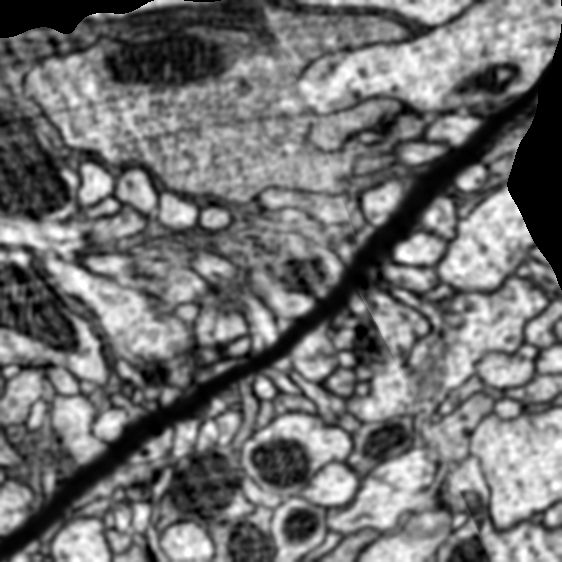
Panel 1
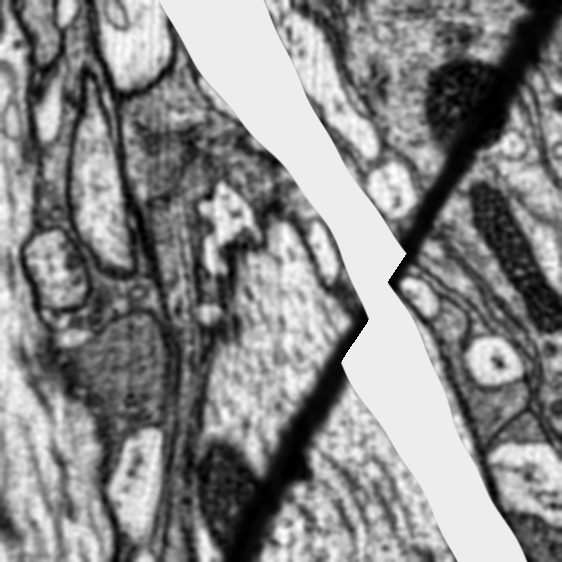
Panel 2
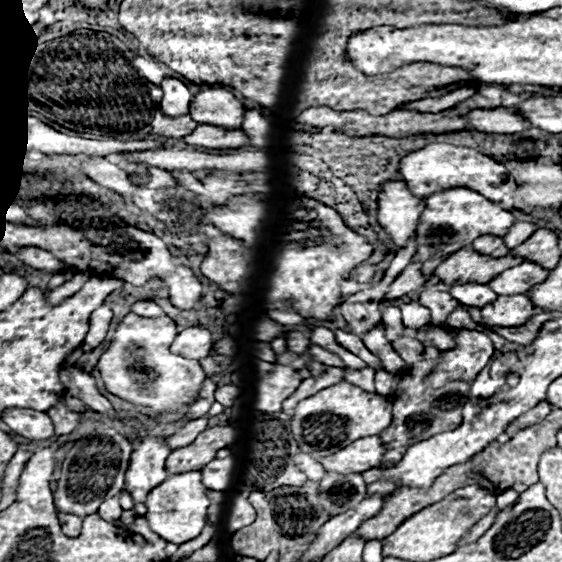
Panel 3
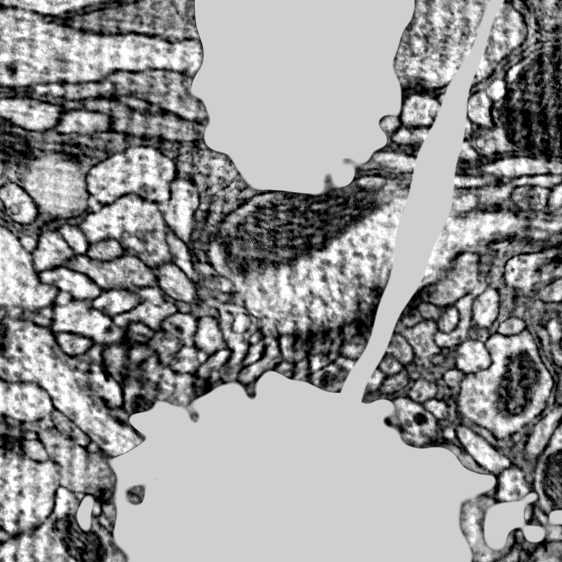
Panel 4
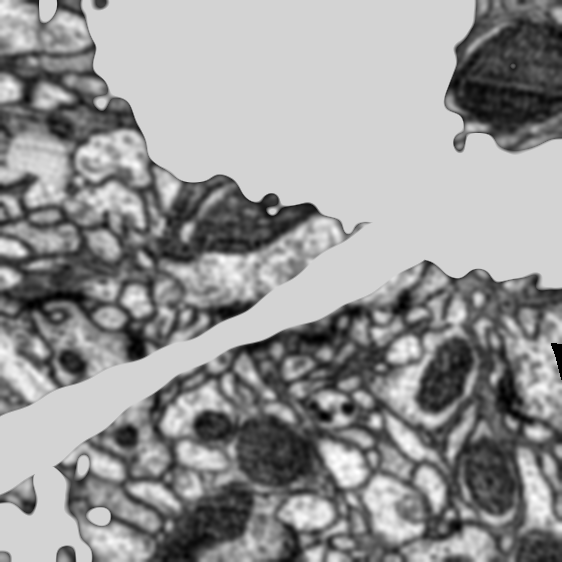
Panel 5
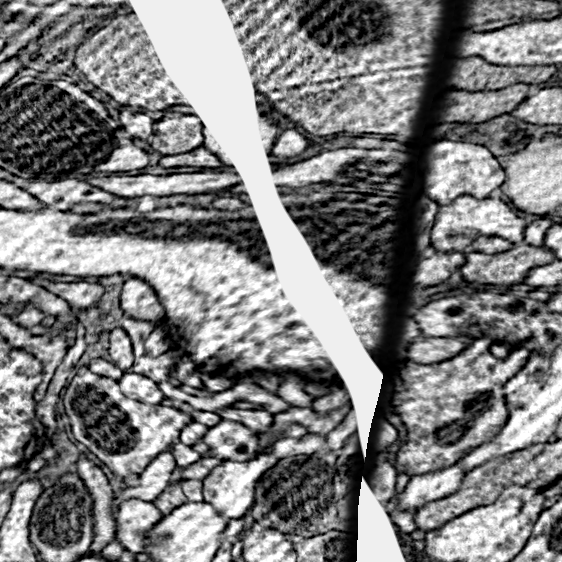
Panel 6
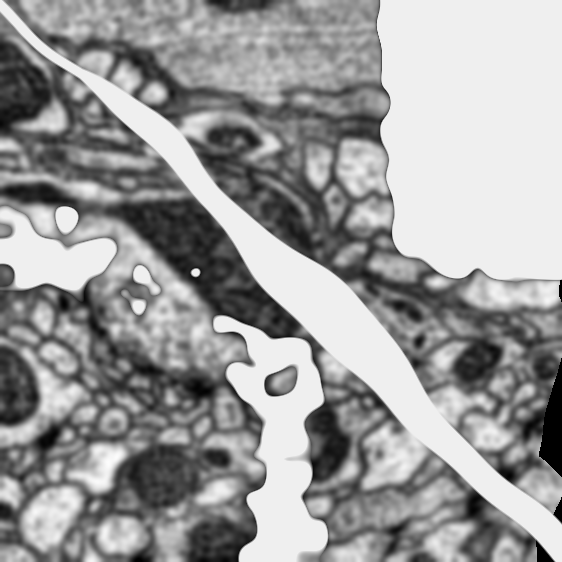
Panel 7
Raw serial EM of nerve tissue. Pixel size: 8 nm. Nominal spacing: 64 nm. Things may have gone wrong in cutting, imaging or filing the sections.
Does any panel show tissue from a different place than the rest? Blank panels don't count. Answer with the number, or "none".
2

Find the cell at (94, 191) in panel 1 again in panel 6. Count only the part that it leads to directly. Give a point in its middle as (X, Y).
(141, 126)

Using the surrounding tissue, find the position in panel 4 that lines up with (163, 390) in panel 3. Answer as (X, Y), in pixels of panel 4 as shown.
(500, 405)

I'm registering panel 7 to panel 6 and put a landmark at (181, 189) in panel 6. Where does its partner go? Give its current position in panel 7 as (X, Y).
(91, 164)

